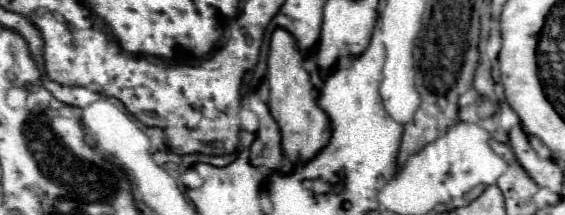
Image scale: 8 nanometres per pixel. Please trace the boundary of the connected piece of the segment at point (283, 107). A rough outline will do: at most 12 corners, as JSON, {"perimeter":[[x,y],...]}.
{"perimeter":[[286,29],[270,37],[270,111],[294,165],[332,137]]}

